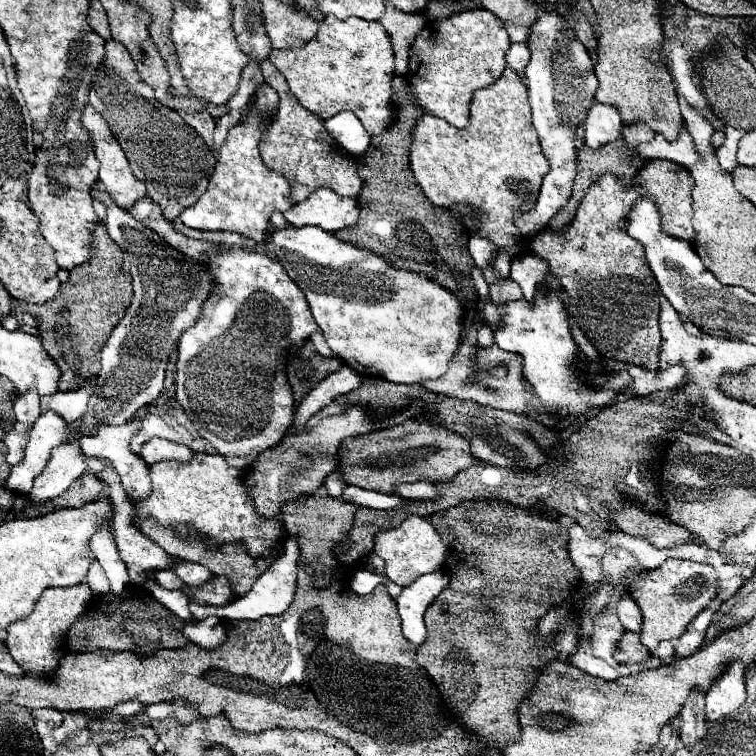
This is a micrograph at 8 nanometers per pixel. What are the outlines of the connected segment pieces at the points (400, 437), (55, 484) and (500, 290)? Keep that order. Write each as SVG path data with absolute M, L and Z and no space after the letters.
M409 419L391 429L381 429L367 437L355 437L355 441L347 441L337 467L343 471L349 485L393 495L399 483L449 483L459 471L471 467L475 461L477 459L471 455L465 437L443 427L439 421Z
M79 439L61 443L51 451L47 467L41 475L35 477L31 495L27 497L31 503L53 499L61 495L69 487L69 483L81 477L83 473L87 473L87 457L81 449Z
M505 279L503 283L491 285L491 293L489 293L489 295L491 295L493 305L497 305L497 307L507 305L507 303L517 301L517 299L525 299L521 287L519 287L513 279Z

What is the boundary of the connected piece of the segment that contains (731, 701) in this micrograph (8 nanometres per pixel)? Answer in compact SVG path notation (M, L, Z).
M735 661L735 665L731 665L731 669L727 669L727 673L719 677L715 685L711 685L705 701L705 717L709 723L729 717L745 703L745 669L739 665L739 661Z

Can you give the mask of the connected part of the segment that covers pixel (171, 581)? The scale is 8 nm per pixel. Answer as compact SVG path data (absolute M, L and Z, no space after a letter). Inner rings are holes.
M157 571L157 585L163 589L183 589L185 583L177 577L175 571Z

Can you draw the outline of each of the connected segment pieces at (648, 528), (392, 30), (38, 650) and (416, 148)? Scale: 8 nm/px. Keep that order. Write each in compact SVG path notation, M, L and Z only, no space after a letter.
M635 507L615 513L615 525L619 525L619 529L627 535L647 539L657 549L669 549L697 541L697 537L683 525L669 521L667 517L647 517L647 513Z
M387 1L387 11L379 23L387 29L391 37L391 45L395 51L395 73L405 75L409 71L409 49L413 45L415 35L423 29L427 23L425 15L417 13L399 13L389 1Z
M85 583L71 585L71 587L45 589L45 593L41 595L41 601L35 605L33 613L27 619L7 627L5 645L11 653L11 657L17 661L17 665L27 675L51 677L55 673L61 657L65 657L69 653L67 631L83 615L91 597L93 597L93 593L91 593L89 585L85 585Z
M505 69L503 77L489 85L487 89L479 89L473 93L471 101L471 125L467 129L455 129L443 119L433 115L423 115L413 129L413 147L411 147L411 171L415 173L417 183L421 185L425 197L435 207L453 207L453 205L471 205L473 215L467 215L467 229L477 235L493 241L495 249L515 249L517 255L525 251L525 239L515 227L515 215L523 215L535 209L541 181L549 171L549 161L541 151L537 131L531 123L531 107L527 101L527 87L523 79Z

